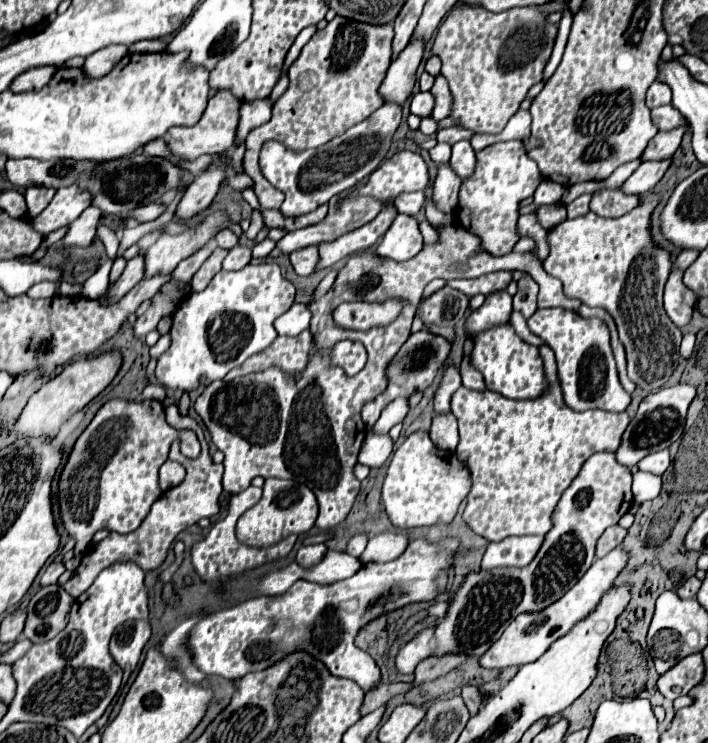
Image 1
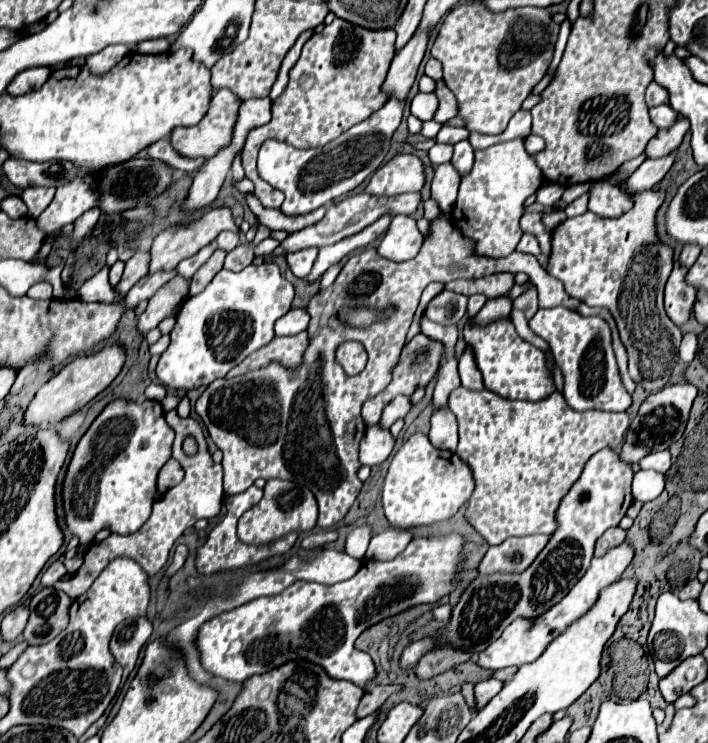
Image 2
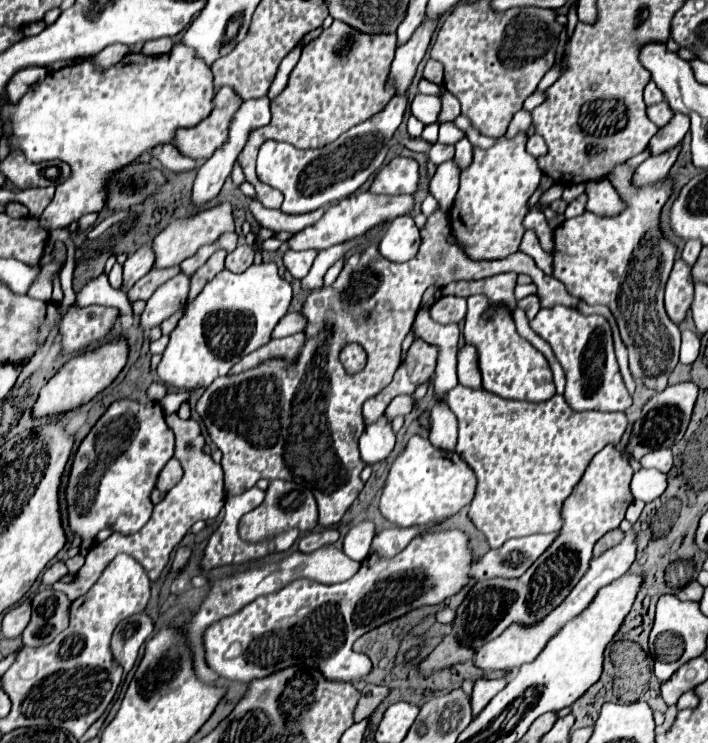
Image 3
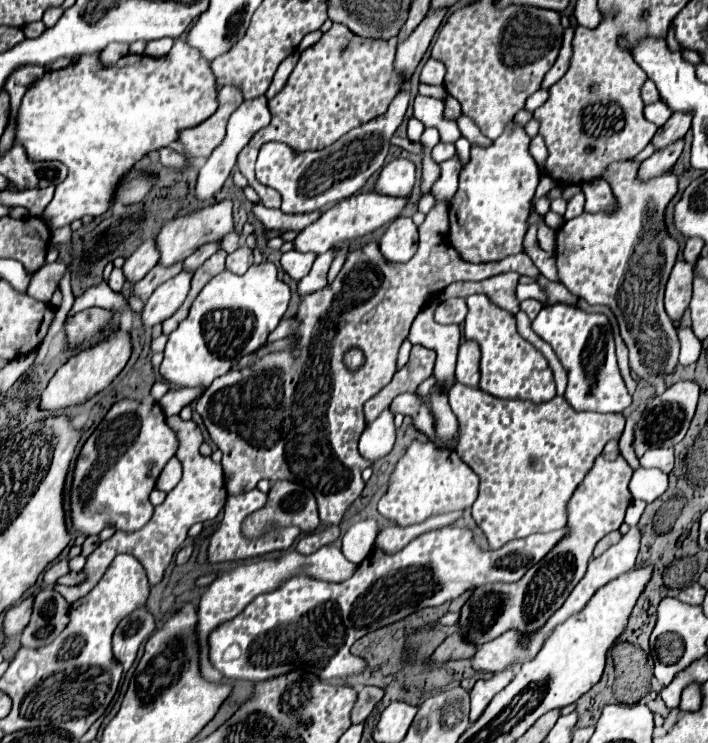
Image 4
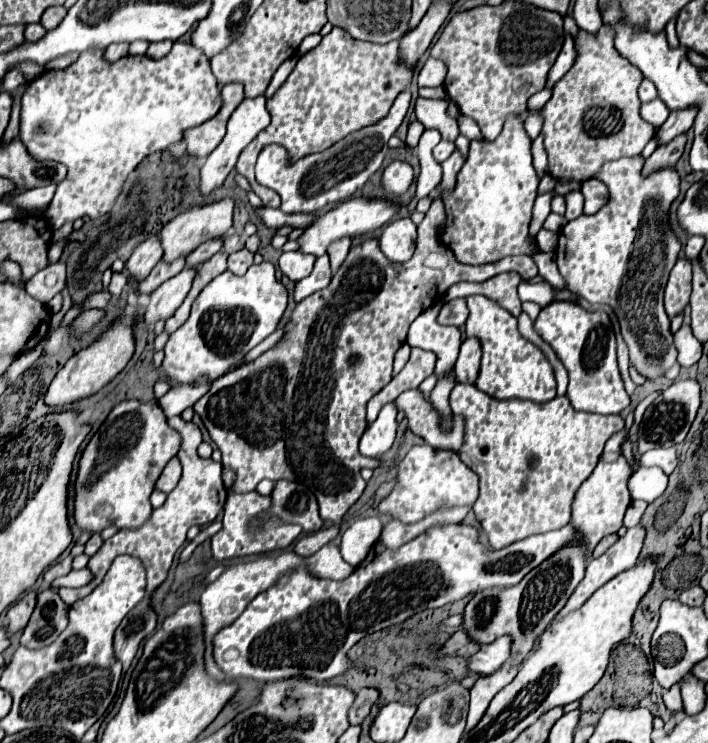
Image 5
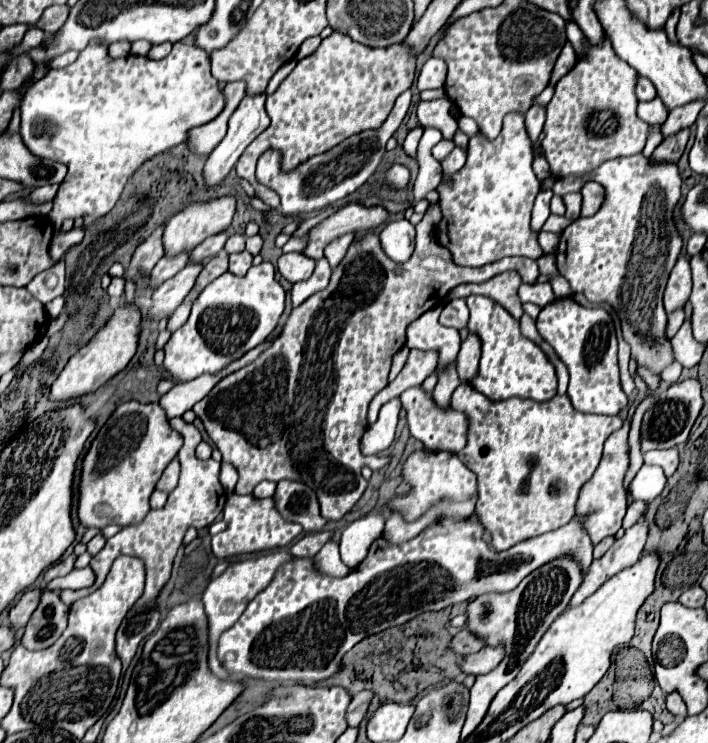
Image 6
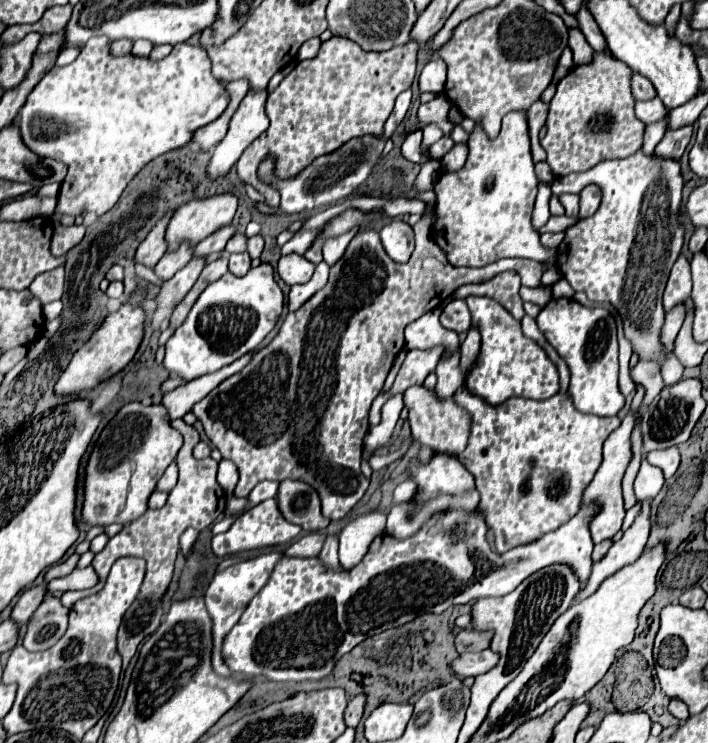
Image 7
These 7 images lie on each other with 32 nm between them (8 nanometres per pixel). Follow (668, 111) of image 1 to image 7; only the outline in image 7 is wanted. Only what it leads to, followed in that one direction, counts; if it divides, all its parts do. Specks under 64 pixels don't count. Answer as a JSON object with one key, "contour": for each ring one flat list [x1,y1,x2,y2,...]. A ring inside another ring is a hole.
{"contour":[[652,98,648,102,636,102,636,116,646,124,660,122,666,118,666,114,668,114,668,110,658,98]]}

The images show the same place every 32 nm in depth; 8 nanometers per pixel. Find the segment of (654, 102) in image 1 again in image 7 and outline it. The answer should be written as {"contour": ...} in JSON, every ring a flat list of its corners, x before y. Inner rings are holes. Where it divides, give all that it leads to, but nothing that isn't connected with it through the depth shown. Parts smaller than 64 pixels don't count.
{"contour":[[634,74,632,76,632,94,636,96,636,100,652,100,656,96,656,88,642,74]]}

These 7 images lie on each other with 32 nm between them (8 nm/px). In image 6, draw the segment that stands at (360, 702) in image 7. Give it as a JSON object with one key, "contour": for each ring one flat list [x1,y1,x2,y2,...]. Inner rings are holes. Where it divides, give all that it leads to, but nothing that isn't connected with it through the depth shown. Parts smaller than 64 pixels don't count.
{"contour":[[362,690,352,698,348,712,346,712,346,720,348,720,350,726,358,726,364,720,372,698,374,698,374,692,370,692,370,690]]}

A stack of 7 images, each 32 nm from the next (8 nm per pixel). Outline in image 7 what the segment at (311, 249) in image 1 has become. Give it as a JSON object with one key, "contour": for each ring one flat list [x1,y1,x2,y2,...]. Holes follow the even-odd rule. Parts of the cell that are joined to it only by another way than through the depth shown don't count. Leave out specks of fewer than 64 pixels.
{"contour":[[300,254,282,256,280,262,278,262,278,274,290,286,308,282,312,272,314,272,314,264,310,260,306,260,304,256,300,256]]}

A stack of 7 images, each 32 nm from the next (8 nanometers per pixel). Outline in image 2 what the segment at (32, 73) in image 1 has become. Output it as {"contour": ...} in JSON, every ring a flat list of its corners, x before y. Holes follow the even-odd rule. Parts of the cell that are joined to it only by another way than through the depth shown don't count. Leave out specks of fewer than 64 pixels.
{"contour":[[30,68,28,72,20,72,20,76,16,76,12,80,12,84,8,86,8,92,20,96,22,92,38,90,44,86,44,82,50,78,50,74,52,74,52,68]]}

